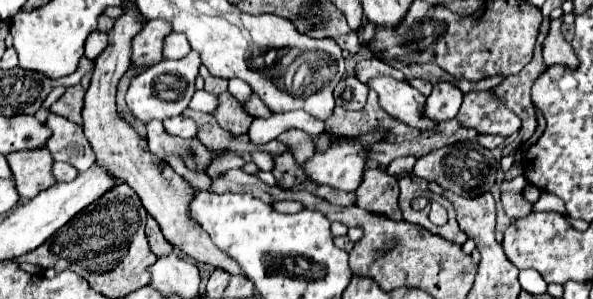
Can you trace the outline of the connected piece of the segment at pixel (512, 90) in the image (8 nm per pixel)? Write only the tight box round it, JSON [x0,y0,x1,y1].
[491,17,550,142]

